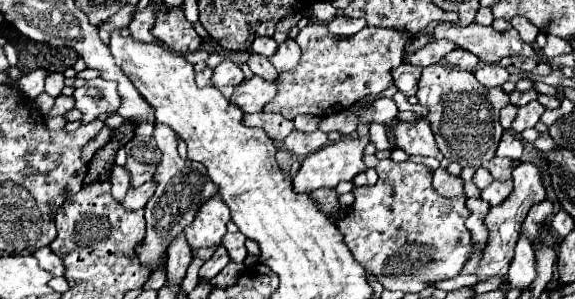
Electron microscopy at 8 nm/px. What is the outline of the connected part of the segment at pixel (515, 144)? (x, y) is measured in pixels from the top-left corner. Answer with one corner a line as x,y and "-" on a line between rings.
503,131
501,143
497,147
497,157
509,157
509,159
519,159
523,153
523,143
517,135
511,131

